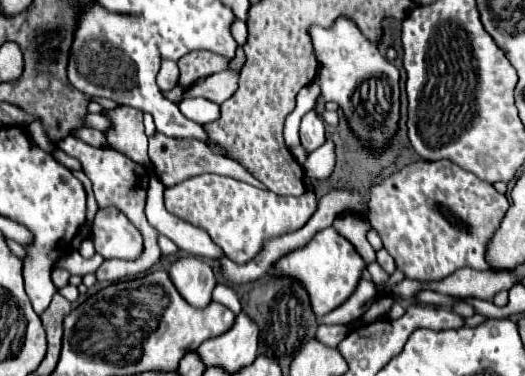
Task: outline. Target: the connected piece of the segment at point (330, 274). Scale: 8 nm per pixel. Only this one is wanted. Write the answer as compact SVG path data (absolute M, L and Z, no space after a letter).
M327 227L319 231L305 247L293 253L287 253L279 263L275 263L275 273L297 277L305 285L311 297L313 311L319 317L323 317L329 311L333 311L337 305L341 305L341 301L347 301L351 297L357 283L361 281L361 273L365 267L367 263L357 253L357 249L343 235L339 235L333 227Z

